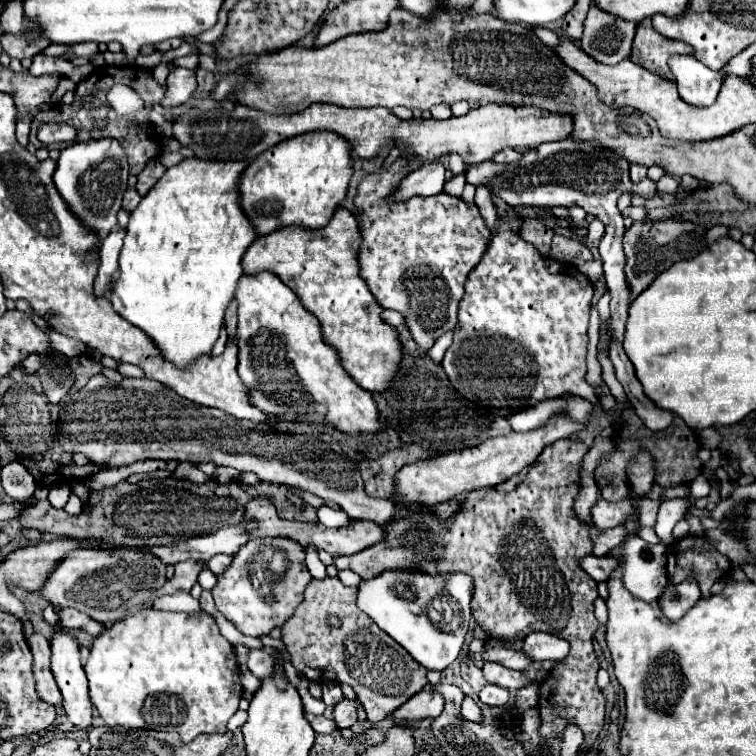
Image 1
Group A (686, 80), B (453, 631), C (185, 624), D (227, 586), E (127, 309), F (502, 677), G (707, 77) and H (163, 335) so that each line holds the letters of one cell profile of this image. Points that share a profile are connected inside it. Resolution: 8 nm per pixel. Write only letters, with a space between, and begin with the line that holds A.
A G
B
C
D
E H
F

